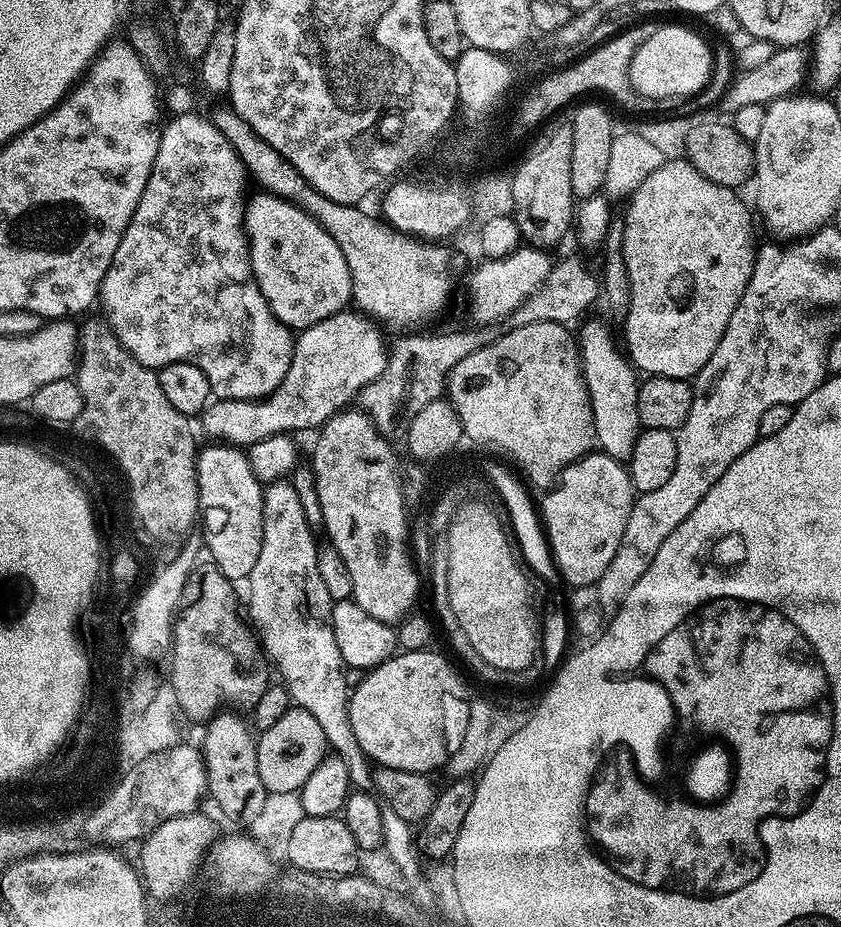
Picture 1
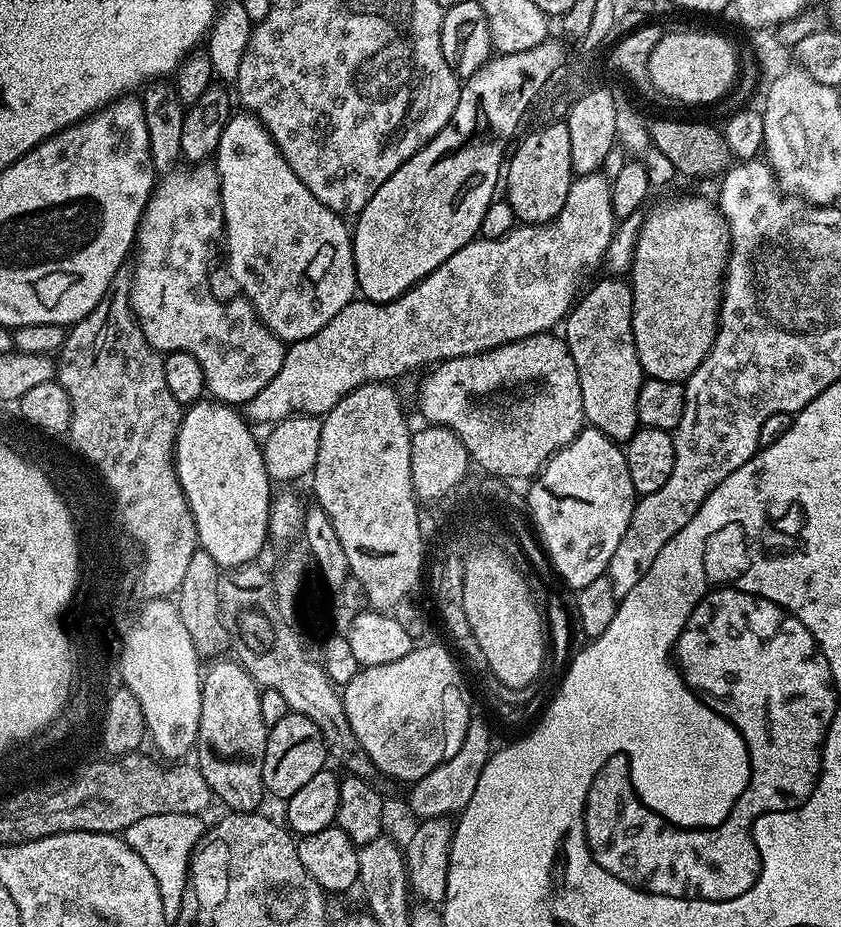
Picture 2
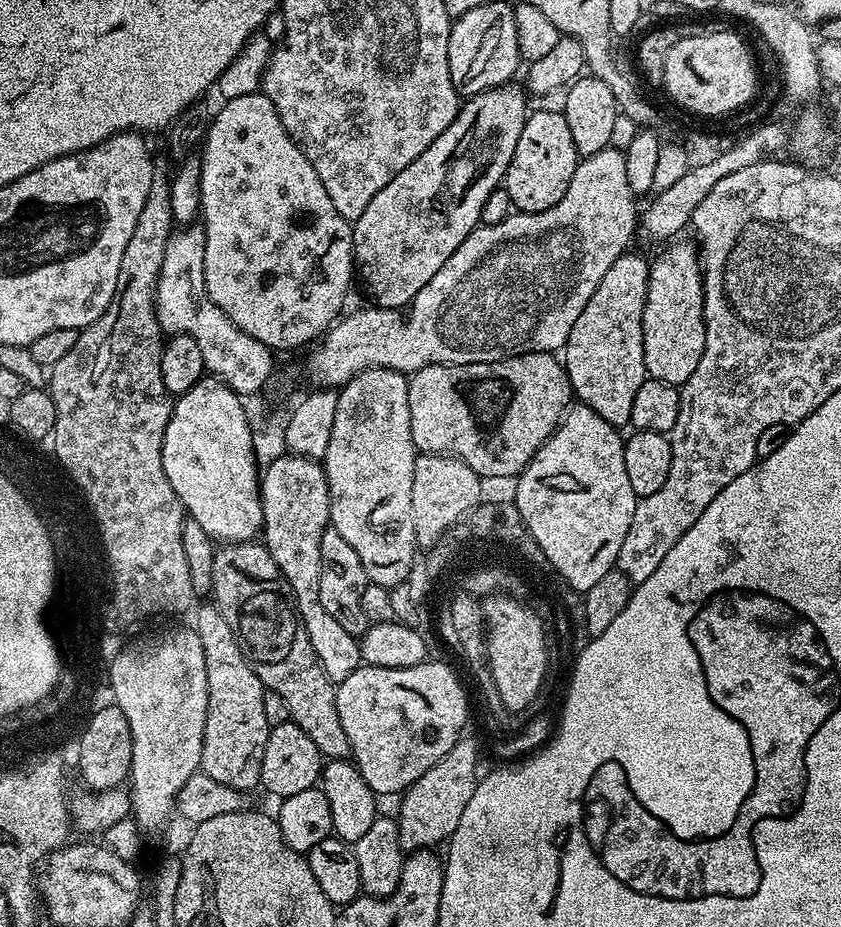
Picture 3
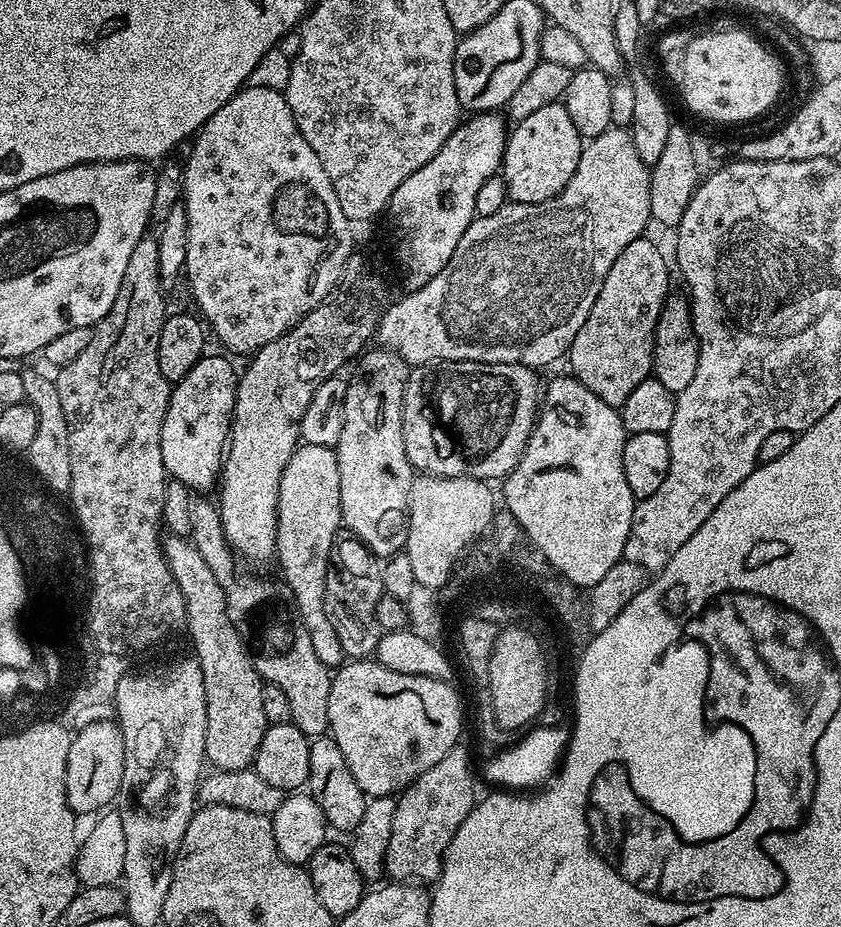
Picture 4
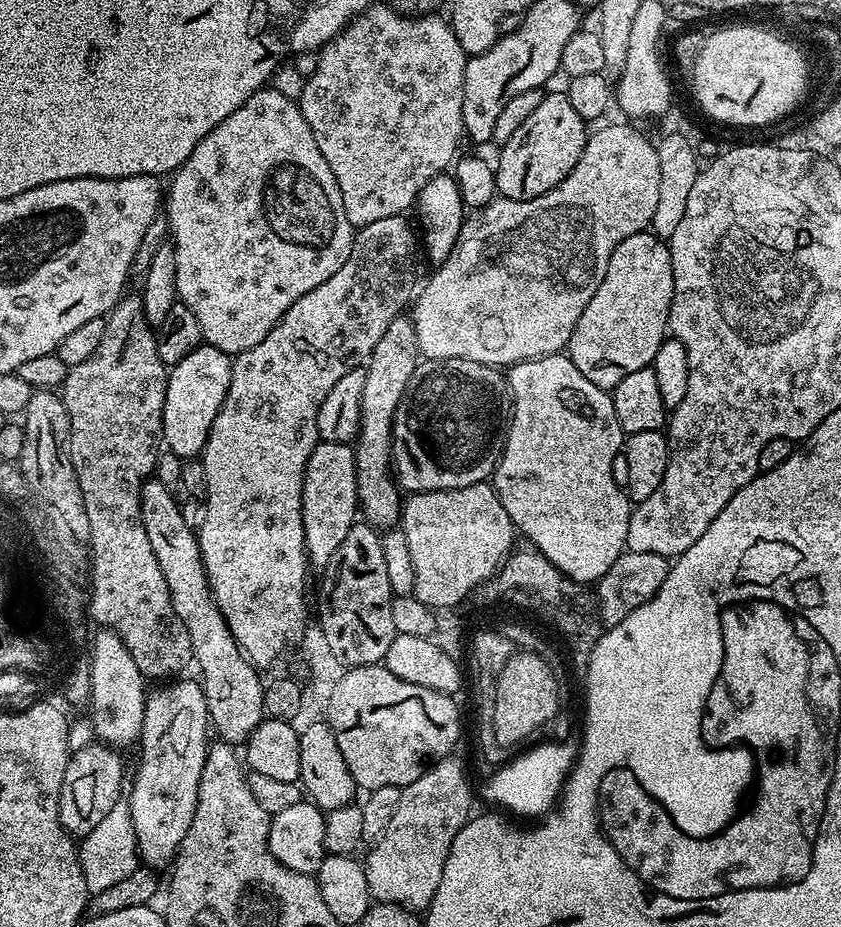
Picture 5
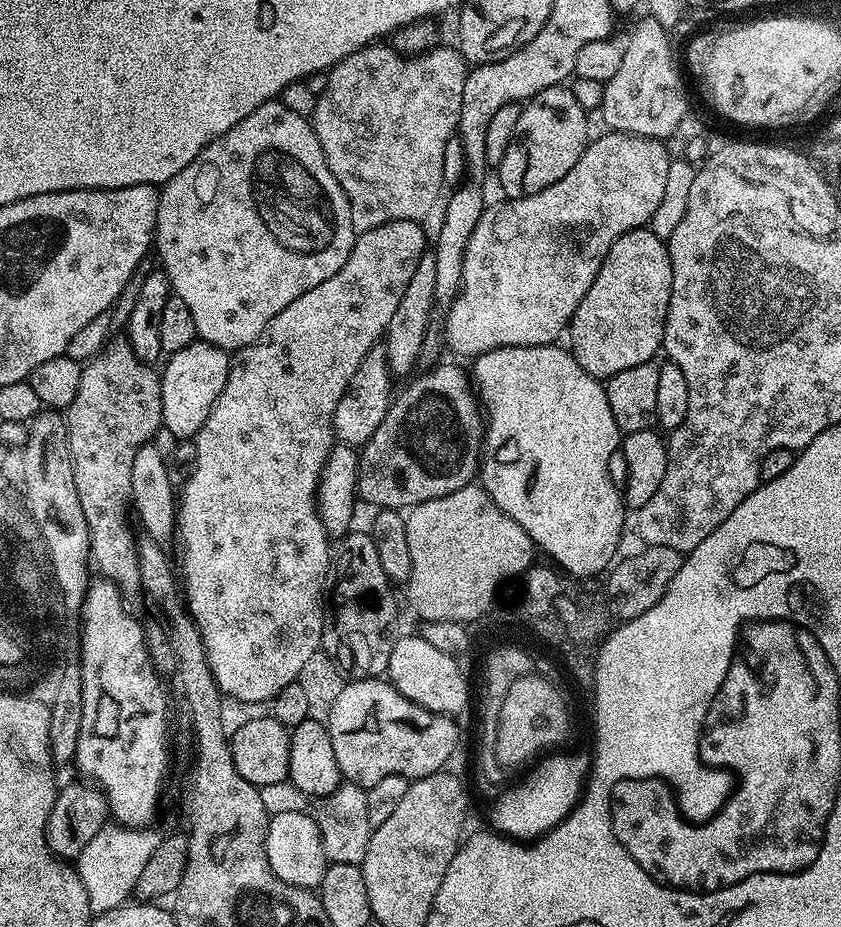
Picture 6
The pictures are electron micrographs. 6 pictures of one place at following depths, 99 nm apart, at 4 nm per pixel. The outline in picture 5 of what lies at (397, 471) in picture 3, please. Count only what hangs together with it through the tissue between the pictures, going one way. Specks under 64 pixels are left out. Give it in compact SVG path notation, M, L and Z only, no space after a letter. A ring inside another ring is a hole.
M407 315L396 316L386 326L386 334L378 338L378 346L368 355L364 373L366 386L362 386L362 402L360 403L360 433L354 441L357 472L357 498L359 511L363 519L377 530L397 527L402 520L402 492L396 482L392 466L392 423L401 411L404 392L408 389L410 378L418 363L416 336L412 332L412 321Z

